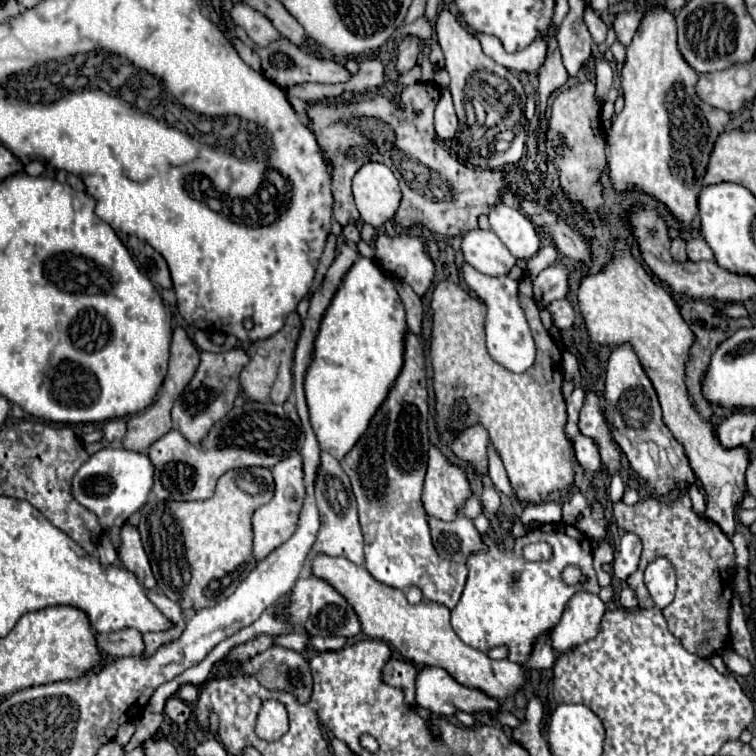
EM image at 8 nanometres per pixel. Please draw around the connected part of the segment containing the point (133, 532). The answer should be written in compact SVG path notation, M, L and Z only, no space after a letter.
M123 524L121 540L123 540L123 544L121 544L119 556L121 556L121 562L125 564L125 568L131 570L145 588L149 588L149 590L155 588L155 576L151 572L147 554L141 546L141 538L139 538L137 528L131 528L129 524Z

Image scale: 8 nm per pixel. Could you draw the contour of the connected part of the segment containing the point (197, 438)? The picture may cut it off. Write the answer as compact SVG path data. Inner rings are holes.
M233 348L227 352L203 352L201 354L201 366L197 368L195 376L183 390L183 394L177 398L171 418L173 418L173 428L179 430L187 442L199 444L209 430L219 422L235 404L235 398L243 392L239 374L241 370L249 364L249 354L243 348Z

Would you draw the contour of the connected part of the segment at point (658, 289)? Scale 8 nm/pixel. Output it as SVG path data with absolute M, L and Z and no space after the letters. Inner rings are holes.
M619 242L615 246L615 256L607 264L607 268L595 276L587 276L581 282L579 310L595 342L633 344L645 372L649 372L649 378L653 380L653 386L657 390L663 408L663 422L673 432L673 436L681 440L691 468L707 494L705 516L727 534L729 516L735 516L735 504L739 504L743 496L749 494L745 470L749 466L751 452L747 446L723 448L715 434L715 424L711 420L701 418L701 414L695 410L685 384L685 368L689 362L691 346L695 342L695 334L681 318L677 304L665 292L661 282L649 276L643 264L629 254L623 242Z

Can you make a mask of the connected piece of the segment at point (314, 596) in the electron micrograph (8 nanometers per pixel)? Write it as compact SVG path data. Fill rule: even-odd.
M301 576L291 590L291 606L283 612L287 620L303 624L311 636L345 636L355 638L361 634L361 622L353 606L329 582L315 576Z

